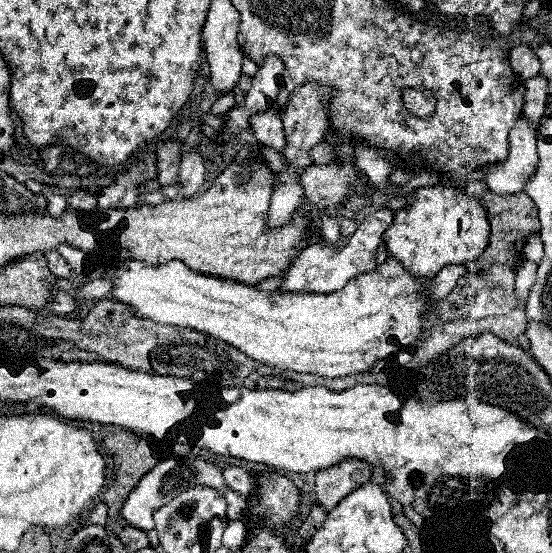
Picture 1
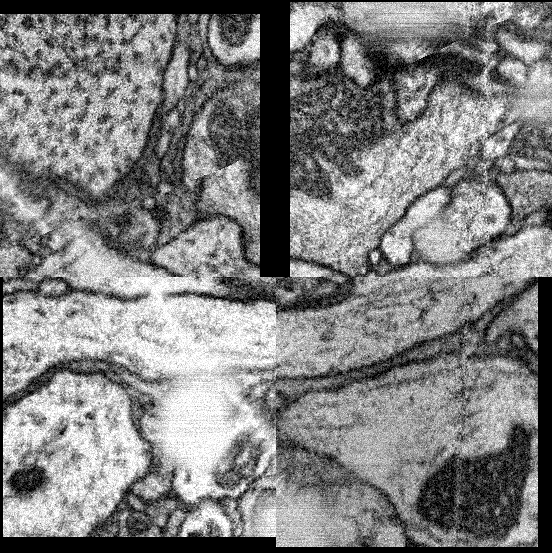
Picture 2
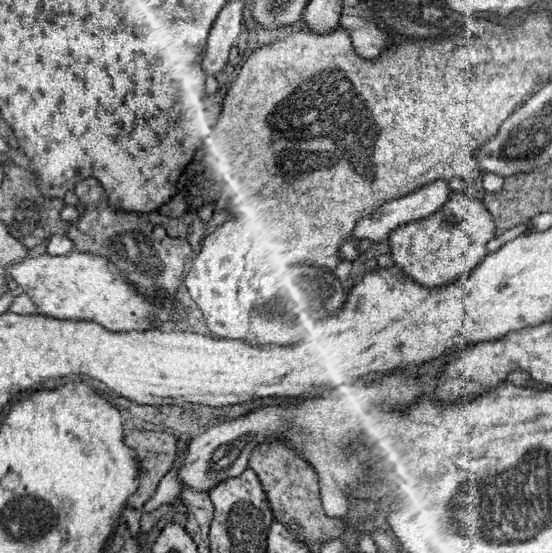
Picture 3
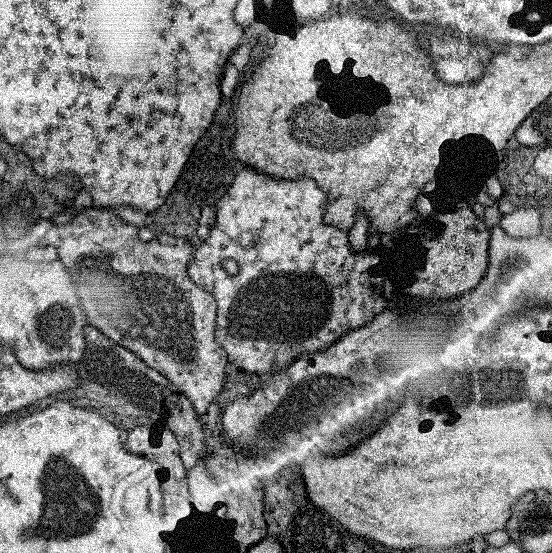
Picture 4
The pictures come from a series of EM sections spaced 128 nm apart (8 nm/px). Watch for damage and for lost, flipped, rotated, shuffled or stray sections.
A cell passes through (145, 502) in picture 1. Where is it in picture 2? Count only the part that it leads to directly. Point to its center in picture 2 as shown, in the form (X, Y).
(231, 458)

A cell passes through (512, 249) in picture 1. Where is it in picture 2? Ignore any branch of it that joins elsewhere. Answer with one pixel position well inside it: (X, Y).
(529, 191)

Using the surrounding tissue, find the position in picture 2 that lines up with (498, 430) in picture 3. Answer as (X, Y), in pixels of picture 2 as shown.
(491, 422)

